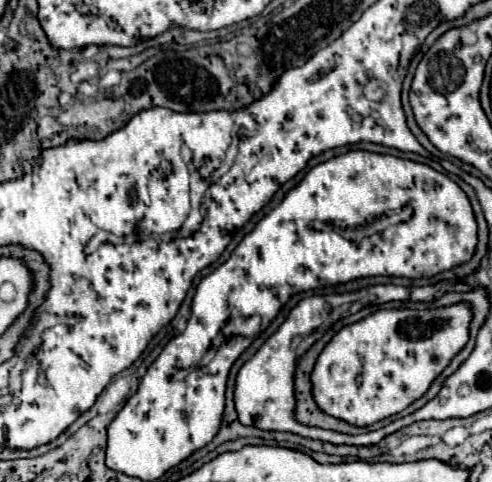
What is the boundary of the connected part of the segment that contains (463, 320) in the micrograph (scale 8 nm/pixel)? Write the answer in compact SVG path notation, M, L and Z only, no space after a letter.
M459 302L449 308L435 310L379 310L357 324L345 326L327 344L327 348L321 354L321 360L315 364L315 372L311 374L313 396L317 406L323 412L341 418L353 426L369 426L391 414L401 412L427 392L431 382L467 344L469 340L467 328L471 318L473 314L469 306L465 302Z

